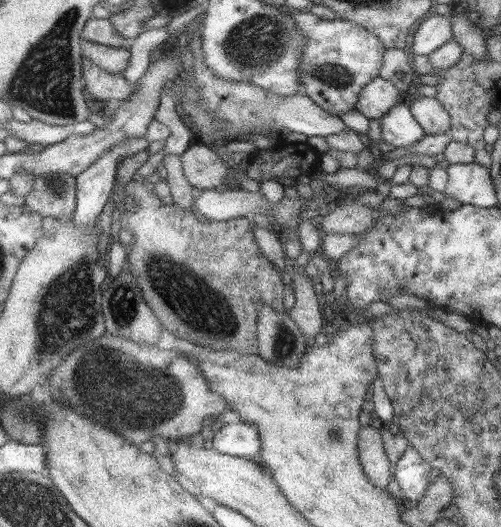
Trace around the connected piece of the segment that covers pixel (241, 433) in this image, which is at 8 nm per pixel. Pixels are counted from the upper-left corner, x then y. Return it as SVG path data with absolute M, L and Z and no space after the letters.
M243 422L218 424L212 437L212 447L222 454L251 457L260 451L257 428Z

